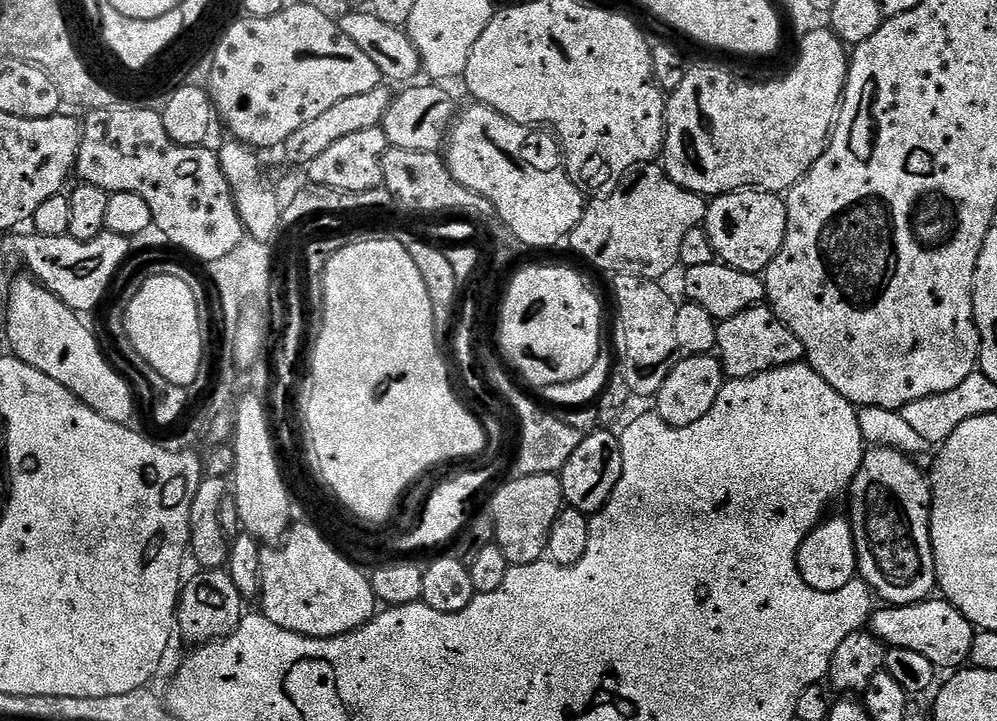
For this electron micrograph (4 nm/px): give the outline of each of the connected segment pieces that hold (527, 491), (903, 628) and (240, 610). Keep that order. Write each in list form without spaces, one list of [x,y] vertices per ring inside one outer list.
[[[559,475],[516,476],[493,494],[490,515],[496,527],[496,543],[502,554],[506,554],[509,565],[533,564],[545,559],[550,530],[563,507],[565,502]]]
[[[929,598],[916,604],[877,607],[872,613],[870,631],[888,648],[915,650],[918,654],[926,654],[926,658],[930,658],[937,670],[963,669],[972,659],[972,647],[977,633],[974,625],[943,598]]]
[[[200,570],[192,581],[189,579],[183,585],[180,594],[180,607],[178,609],[178,632],[184,635],[192,643],[192,646],[203,646],[212,644],[215,640],[226,640],[228,635],[236,631],[241,620],[246,615],[245,597],[241,596],[238,586],[234,586],[234,578],[227,570]]]

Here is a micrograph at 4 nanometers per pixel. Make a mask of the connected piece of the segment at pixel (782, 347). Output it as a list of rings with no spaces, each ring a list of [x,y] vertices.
[[[757,306],[742,310],[742,314],[734,314],[734,318],[726,318],[718,323],[718,342],[716,343],[716,352],[720,364],[724,367],[725,373],[733,380],[750,378],[763,372],[769,372],[775,368],[781,368],[787,364],[799,364],[805,359],[804,347],[802,342],[783,324],[775,312],[767,306]]]

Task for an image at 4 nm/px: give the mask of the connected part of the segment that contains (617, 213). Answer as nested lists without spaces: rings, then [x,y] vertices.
[[[652,166],[648,173],[633,186],[629,192],[613,191],[611,194],[600,194],[587,201],[582,218],[578,226],[574,226],[570,237],[570,245],[584,260],[589,260],[596,268],[611,274],[626,276],[641,276],[647,280],[663,281],[664,275],[680,264],[682,242],[690,230],[701,227],[704,215],[708,213],[708,204],[705,197],[696,192],[678,186],[668,177],[663,167]]]

